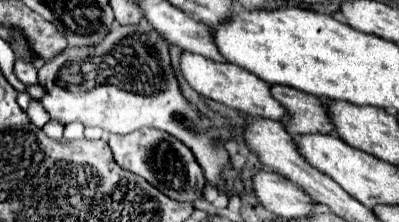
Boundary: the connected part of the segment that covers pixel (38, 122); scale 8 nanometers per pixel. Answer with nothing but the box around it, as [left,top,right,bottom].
[26,102,50,128]

